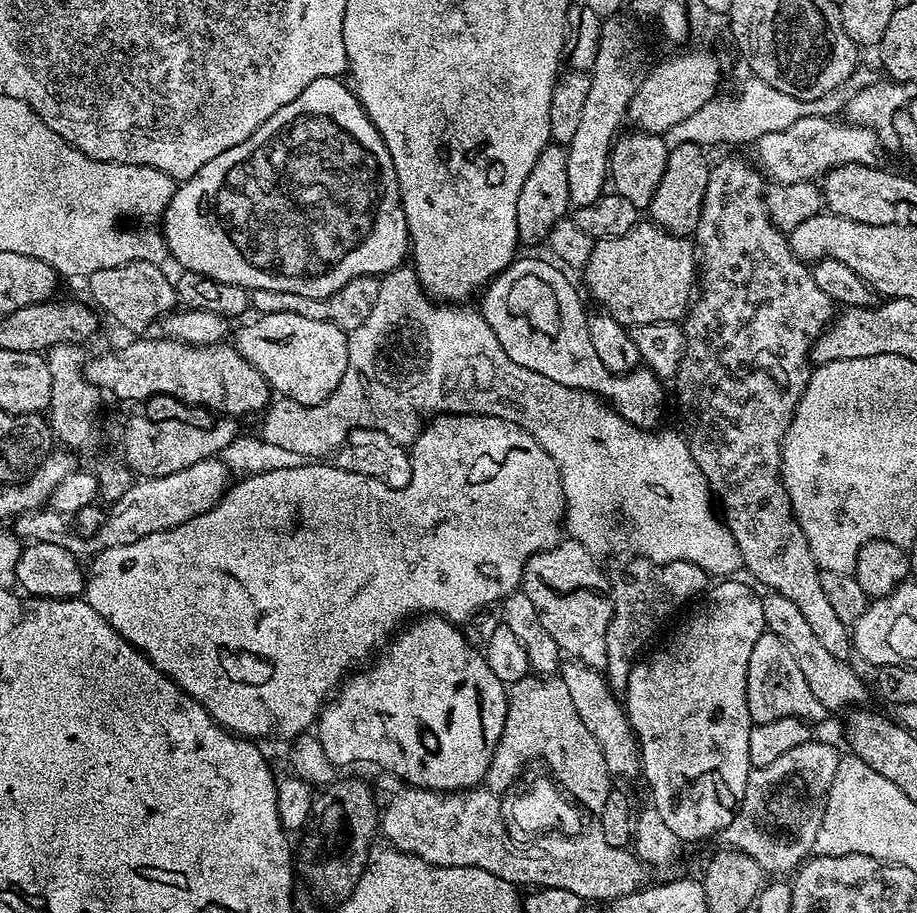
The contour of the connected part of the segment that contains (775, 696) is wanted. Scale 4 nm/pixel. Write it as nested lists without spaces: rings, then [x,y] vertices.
[[[771,634],[762,635],[758,642],[754,642],[750,666],[746,670],[746,702],[752,724],[764,724],[769,718],[777,716],[800,716],[803,720],[811,721],[812,716],[825,715],[826,712],[822,702],[814,698],[810,682],[802,678],[802,670],[798,670],[798,662],[794,662],[794,654],[786,642]]]

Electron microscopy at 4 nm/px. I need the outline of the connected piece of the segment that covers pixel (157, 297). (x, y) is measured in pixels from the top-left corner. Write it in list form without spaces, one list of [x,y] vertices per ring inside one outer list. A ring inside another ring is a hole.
[[[135,260],[123,266],[114,266],[106,270],[94,270],[86,277],[91,303],[105,317],[113,316],[122,327],[132,334],[144,334],[152,323],[159,321],[177,307],[176,286],[173,277],[164,273],[159,264]]]

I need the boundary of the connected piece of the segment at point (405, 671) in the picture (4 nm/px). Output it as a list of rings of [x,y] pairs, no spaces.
[[[435,614],[421,615],[419,618],[413,619],[407,626],[401,627],[384,645],[379,655],[371,661],[372,668],[365,667],[363,670],[353,671],[341,683],[335,695],[321,708],[314,725],[314,732],[320,739],[322,750],[328,748],[328,756],[332,756],[332,760],[356,760],[358,758],[380,760],[381,766],[392,768],[392,772],[403,774],[408,785],[416,788],[433,788],[436,792],[459,792],[483,785],[508,717],[509,689],[501,680],[494,678],[483,651],[479,647],[475,648],[474,645],[468,644],[467,638],[456,628],[459,627],[447,616]]]

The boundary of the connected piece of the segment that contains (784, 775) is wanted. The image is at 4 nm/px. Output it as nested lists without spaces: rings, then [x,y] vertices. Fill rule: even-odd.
[[[813,738],[794,746],[770,766],[752,768],[744,784],[744,797],[739,797],[730,826],[722,833],[722,840],[728,843],[725,845],[750,854],[768,874],[791,873],[798,868],[812,852],[824,826],[824,807],[841,759],[834,745]]]

